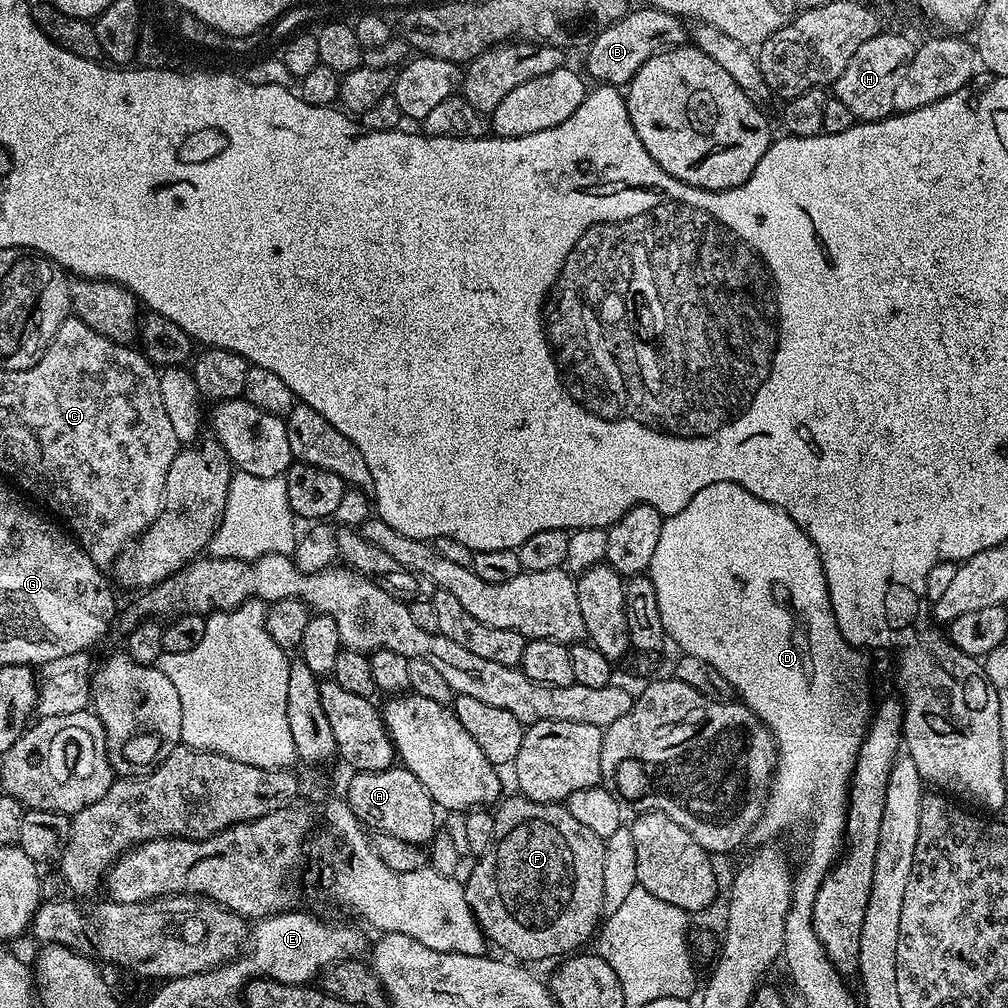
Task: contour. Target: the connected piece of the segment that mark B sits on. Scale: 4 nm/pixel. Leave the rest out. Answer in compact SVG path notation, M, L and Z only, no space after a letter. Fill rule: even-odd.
M645 6L645 8L633 7L620 20L615 20L606 30L602 30L592 43L587 45L586 52L588 57L585 58L584 64L588 67L587 75L593 76L596 82L604 86L626 86L638 74L642 62L646 62L654 54L663 52L665 48L678 48L685 43L686 28L684 32L685 21L674 14L666 14L661 8Z

